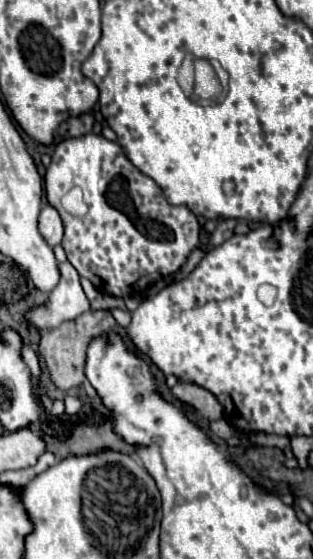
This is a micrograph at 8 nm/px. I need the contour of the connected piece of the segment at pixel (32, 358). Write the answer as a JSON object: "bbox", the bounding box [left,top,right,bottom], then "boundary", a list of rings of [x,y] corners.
{"bbox":[20,346,40,378],"boundary":[[[22,346],[20,354],[22,354],[22,360],[26,362],[26,366],[30,368],[32,376],[34,376],[34,378],[38,378],[38,376],[40,376],[40,366],[38,366],[38,354],[36,354],[36,352],[32,350],[32,348],[28,348],[28,346]]]}

